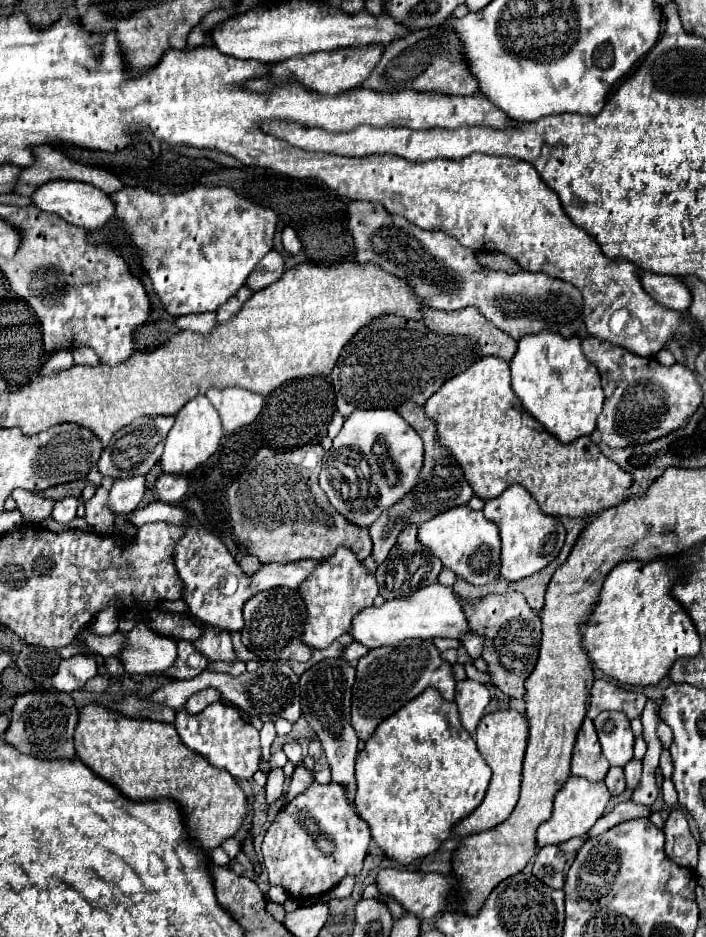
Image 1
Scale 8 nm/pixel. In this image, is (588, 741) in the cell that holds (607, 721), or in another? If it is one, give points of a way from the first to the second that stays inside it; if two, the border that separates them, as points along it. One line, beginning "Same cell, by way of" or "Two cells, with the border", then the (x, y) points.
Two cells, with the border (594, 721), (594, 726), (601, 744), (602, 754), (606, 757), (606, 760), (608, 760), (611, 767)

